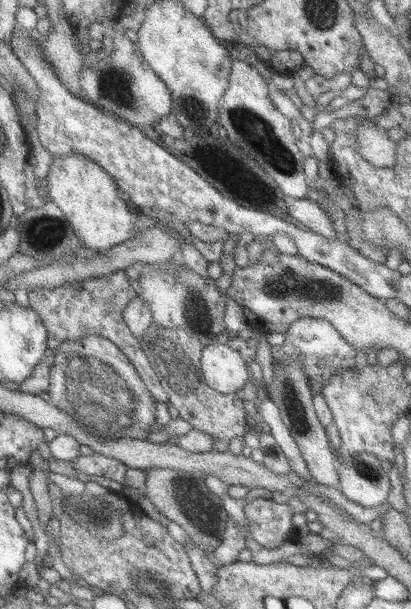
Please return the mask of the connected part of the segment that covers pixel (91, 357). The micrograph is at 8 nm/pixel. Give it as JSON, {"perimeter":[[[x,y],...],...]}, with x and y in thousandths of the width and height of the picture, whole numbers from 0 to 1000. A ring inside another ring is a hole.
{"perimeter":[[[219,550],[214,555],[182,558],[173,567],[148,563],[131,575],[131,593],[119,611],[114,637],[117,660],[168,680],[202,706],[229,711],[243,722],[275,719],[353,721],[365,700],[377,690],[377,657],[353,639],[331,606],[287,575],[285,568],[246,552]]]}

